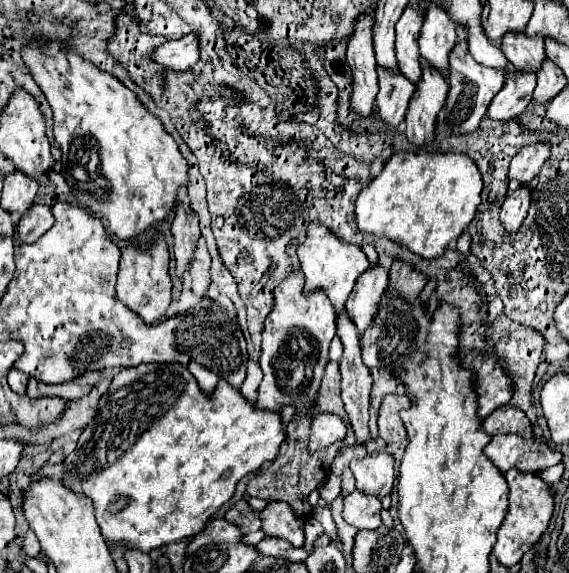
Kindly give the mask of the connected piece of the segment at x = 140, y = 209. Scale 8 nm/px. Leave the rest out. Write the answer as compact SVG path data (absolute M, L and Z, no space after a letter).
M31 44L23 50L23 60L51 104L53 134L63 152L61 176L71 186L75 200L93 216L105 216L109 232L125 242L169 220L177 206L179 188L189 186L189 174L177 142L163 128L161 120L155 118L115 76L101 72L91 62L69 52L63 44Z

